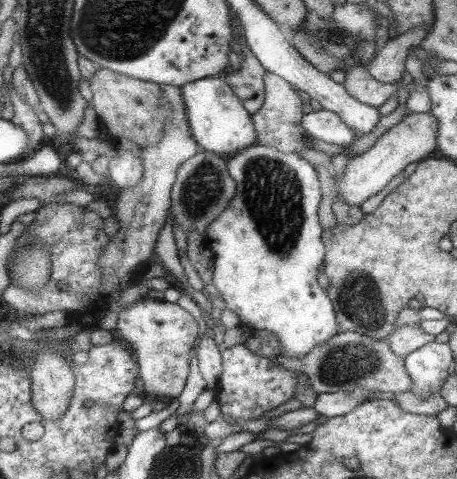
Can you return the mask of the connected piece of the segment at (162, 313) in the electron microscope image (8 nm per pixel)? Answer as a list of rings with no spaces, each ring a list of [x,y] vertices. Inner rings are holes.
[[[141,298],[133,306],[122,309],[119,312],[118,328],[114,332],[118,338],[127,340],[131,349],[137,354],[139,361],[140,377],[144,382],[144,389],[148,398],[158,399],[164,396],[179,397],[187,376],[189,376],[189,352],[197,346],[199,340],[199,324],[195,321],[194,316],[179,306],[179,303],[170,303],[165,300],[148,300]]]

